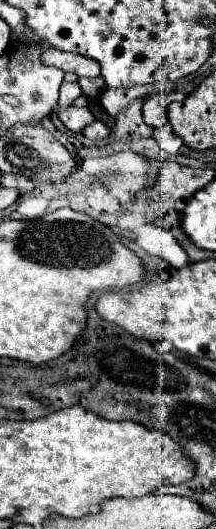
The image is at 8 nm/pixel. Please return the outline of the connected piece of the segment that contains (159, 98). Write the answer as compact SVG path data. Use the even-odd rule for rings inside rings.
M158 93L152 95L150 99L144 101L144 109L142 109L142 117L144 123L148 123L150 127L162 127L164 123L168 123L168 105L172 101L182 101L184 95L182 93Z

